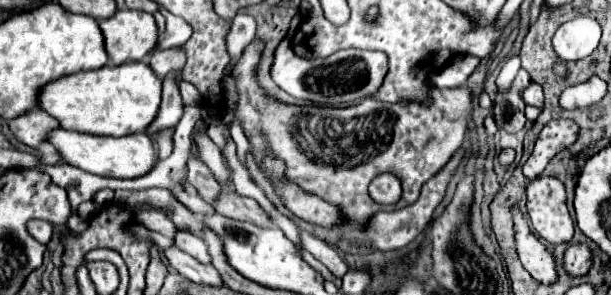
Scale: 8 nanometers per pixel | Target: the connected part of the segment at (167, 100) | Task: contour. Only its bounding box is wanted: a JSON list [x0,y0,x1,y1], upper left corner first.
[148,76,182,136]

